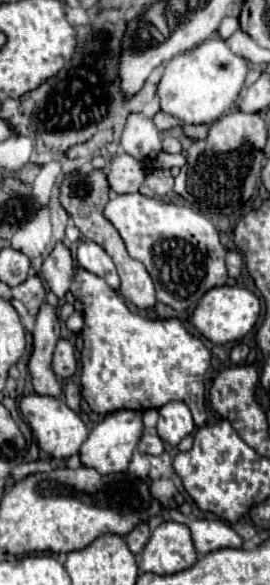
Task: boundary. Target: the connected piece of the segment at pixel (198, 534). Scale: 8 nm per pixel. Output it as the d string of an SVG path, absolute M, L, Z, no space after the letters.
M173 508L166 510L173 521L189 526L195 550L199 554L207 554L219 548L241 548L243 546L243 538L226 521L187 517Z

